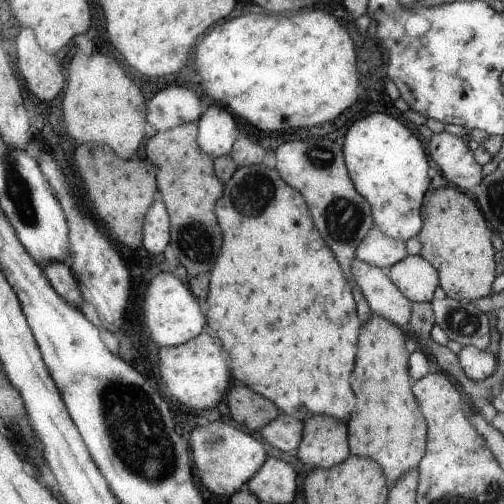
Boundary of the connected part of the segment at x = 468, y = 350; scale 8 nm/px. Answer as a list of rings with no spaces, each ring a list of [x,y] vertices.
[[[465,346],[458,354],[464,372],[475,381],[492,376],[498,367],[498,357],[487,350]]]

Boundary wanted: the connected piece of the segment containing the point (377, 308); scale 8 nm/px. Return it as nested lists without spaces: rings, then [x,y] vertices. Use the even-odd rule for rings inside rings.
[[[358,259],[352,263],[354,285],[361,288],[372,312],[406,327],[414,303],[396,288],[388,273],[389,268],[377,267]]]

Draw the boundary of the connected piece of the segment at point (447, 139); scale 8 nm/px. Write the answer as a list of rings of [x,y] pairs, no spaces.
[[[447,131],[434,133],[429,140],[429,153],[441,174],[450,184],[468,190],[482,180],[482,168],[468,143]]]

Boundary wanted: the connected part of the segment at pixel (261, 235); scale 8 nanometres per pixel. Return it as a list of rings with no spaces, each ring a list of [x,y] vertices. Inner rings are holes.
[[[264,163],[237,167],[225,186],[223,197],[215,206],[220,226],[224,226],[224,254],[220,254],[216,270],[210,272],[208,324],[224,342],[224,350],[232,354],[232,376],[264,394],[264,398],[272,398],[284,414],[292,414],[302,422],[308,414],[324,414],[348,422],[356,406],[350,374],[362,322],[356,314],[352,288],[316,230],[307,199],[284,182],[279,171]]]

